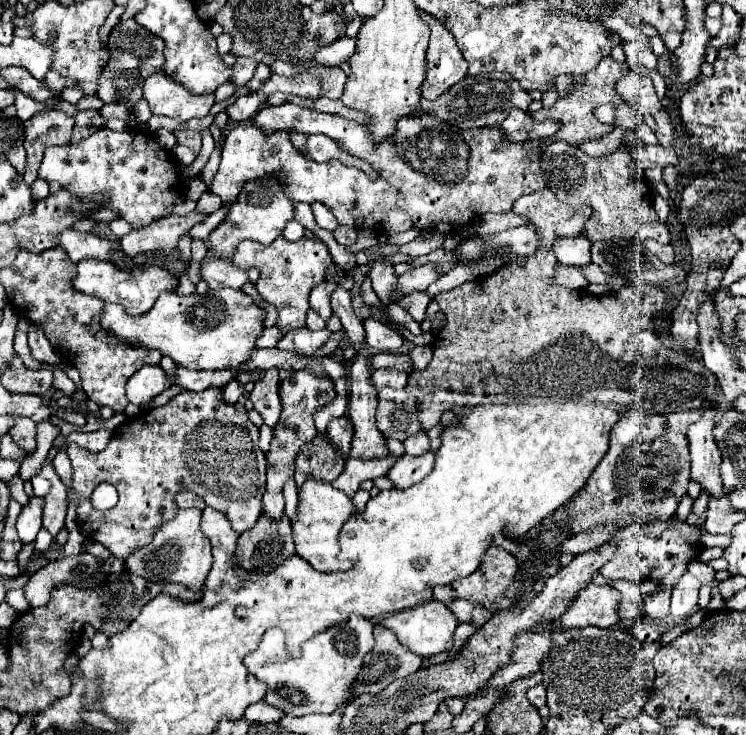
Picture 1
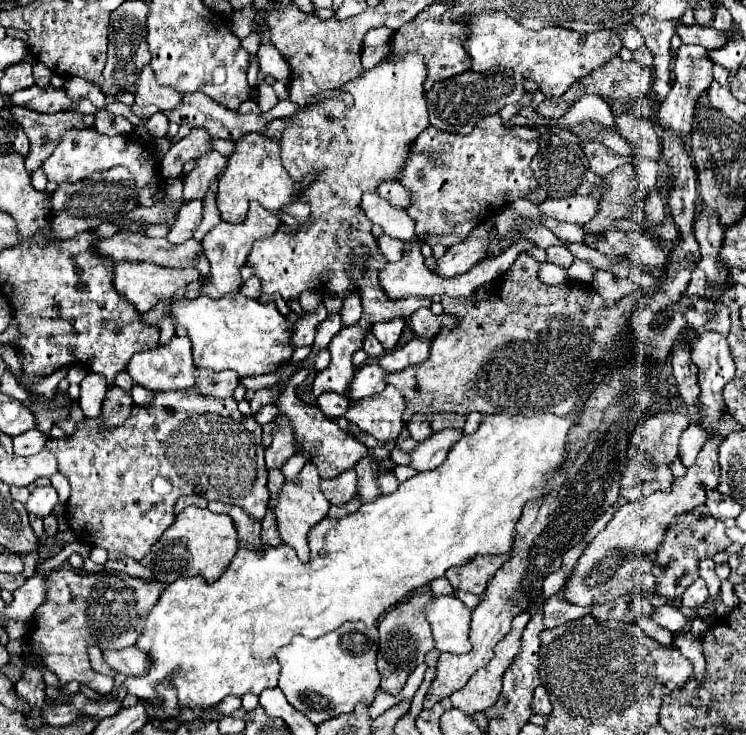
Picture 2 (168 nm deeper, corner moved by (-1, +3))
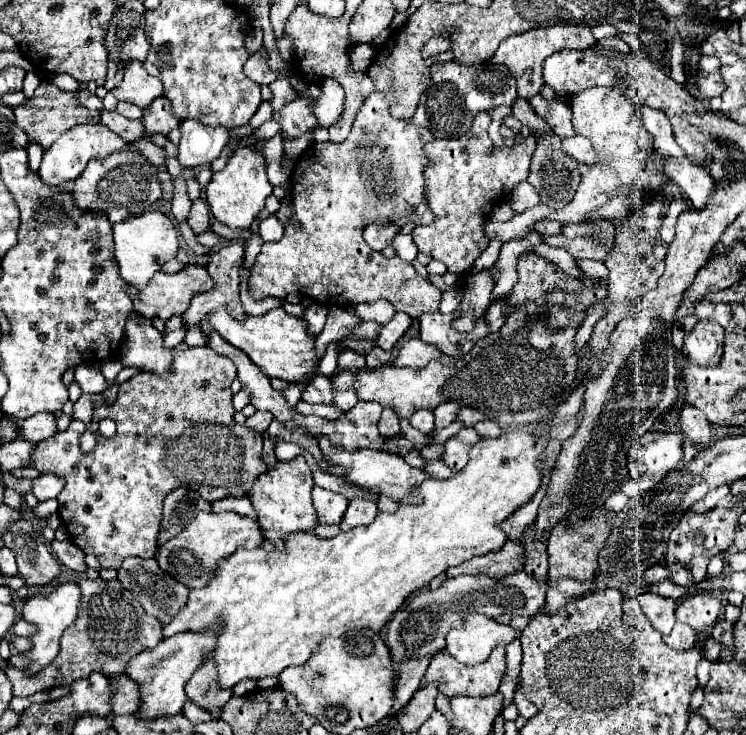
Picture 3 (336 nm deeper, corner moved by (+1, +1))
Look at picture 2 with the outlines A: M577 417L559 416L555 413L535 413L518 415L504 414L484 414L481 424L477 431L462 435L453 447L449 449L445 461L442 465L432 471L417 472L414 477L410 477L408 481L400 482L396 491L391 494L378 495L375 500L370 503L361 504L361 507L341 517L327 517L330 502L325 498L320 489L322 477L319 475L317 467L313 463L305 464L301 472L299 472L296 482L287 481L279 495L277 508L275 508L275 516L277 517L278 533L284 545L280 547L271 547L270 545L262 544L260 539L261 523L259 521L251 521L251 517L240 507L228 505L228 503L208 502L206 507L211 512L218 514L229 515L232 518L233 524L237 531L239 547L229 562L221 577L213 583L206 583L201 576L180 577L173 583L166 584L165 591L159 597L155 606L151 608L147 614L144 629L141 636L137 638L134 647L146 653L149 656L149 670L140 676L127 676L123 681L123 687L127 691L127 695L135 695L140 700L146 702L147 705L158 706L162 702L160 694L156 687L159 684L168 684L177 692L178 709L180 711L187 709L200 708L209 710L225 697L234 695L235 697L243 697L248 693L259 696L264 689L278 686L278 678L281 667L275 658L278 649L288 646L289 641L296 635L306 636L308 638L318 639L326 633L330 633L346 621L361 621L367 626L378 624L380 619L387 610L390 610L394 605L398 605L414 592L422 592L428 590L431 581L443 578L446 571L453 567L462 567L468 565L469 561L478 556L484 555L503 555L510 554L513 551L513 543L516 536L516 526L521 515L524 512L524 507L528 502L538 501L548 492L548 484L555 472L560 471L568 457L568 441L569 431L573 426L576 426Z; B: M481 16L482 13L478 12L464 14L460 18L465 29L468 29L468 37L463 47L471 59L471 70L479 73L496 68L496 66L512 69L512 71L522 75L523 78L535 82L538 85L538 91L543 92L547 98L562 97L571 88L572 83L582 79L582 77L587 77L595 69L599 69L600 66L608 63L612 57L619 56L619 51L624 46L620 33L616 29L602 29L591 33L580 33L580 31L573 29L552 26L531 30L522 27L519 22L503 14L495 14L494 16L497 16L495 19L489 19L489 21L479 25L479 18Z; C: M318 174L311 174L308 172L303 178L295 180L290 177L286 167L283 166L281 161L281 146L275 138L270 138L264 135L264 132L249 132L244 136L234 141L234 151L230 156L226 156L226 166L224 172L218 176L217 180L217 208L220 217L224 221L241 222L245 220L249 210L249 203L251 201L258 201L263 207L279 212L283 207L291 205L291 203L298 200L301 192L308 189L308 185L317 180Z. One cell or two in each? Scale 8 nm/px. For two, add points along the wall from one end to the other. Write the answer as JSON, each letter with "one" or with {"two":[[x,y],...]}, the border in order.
{"A":{"two":[[326,515],[308,533],[307,561],[300,560],[295,551],[288,544],[284,544]]},"B":"one","C":"one"}

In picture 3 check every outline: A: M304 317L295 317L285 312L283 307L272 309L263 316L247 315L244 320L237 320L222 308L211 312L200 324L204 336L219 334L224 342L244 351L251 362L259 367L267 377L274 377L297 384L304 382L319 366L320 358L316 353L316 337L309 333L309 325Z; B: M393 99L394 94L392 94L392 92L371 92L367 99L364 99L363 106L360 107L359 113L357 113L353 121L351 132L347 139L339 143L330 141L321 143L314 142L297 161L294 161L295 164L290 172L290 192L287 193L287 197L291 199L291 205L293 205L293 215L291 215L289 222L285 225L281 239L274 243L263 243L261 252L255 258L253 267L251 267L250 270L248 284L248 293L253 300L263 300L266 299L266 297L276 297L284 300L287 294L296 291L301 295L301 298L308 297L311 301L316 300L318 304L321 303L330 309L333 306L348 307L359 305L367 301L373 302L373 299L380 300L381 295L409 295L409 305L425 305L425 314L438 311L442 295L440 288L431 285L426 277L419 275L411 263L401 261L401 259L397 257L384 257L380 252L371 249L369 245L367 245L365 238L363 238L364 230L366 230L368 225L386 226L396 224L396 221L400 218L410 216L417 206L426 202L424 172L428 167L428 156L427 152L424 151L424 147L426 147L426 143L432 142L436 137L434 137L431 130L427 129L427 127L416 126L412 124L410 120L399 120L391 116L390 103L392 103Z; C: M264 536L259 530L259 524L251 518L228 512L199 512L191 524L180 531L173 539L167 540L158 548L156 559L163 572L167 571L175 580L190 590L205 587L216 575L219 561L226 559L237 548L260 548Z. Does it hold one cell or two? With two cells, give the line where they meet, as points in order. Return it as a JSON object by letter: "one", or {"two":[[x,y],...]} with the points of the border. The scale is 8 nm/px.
{"A":"one","B":"one","C":"one"}

